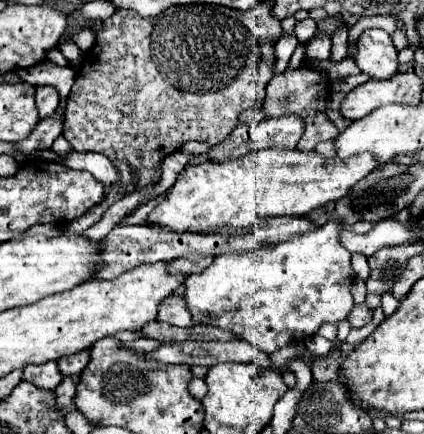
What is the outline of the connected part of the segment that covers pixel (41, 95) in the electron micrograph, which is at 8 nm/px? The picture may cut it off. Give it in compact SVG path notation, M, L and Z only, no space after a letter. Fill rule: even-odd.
M48 85L36 87L36 107L38 107L40 119L50 117L56 111L58 101L60 101L60 97L58 97L58 91L54 87L48 87Z

